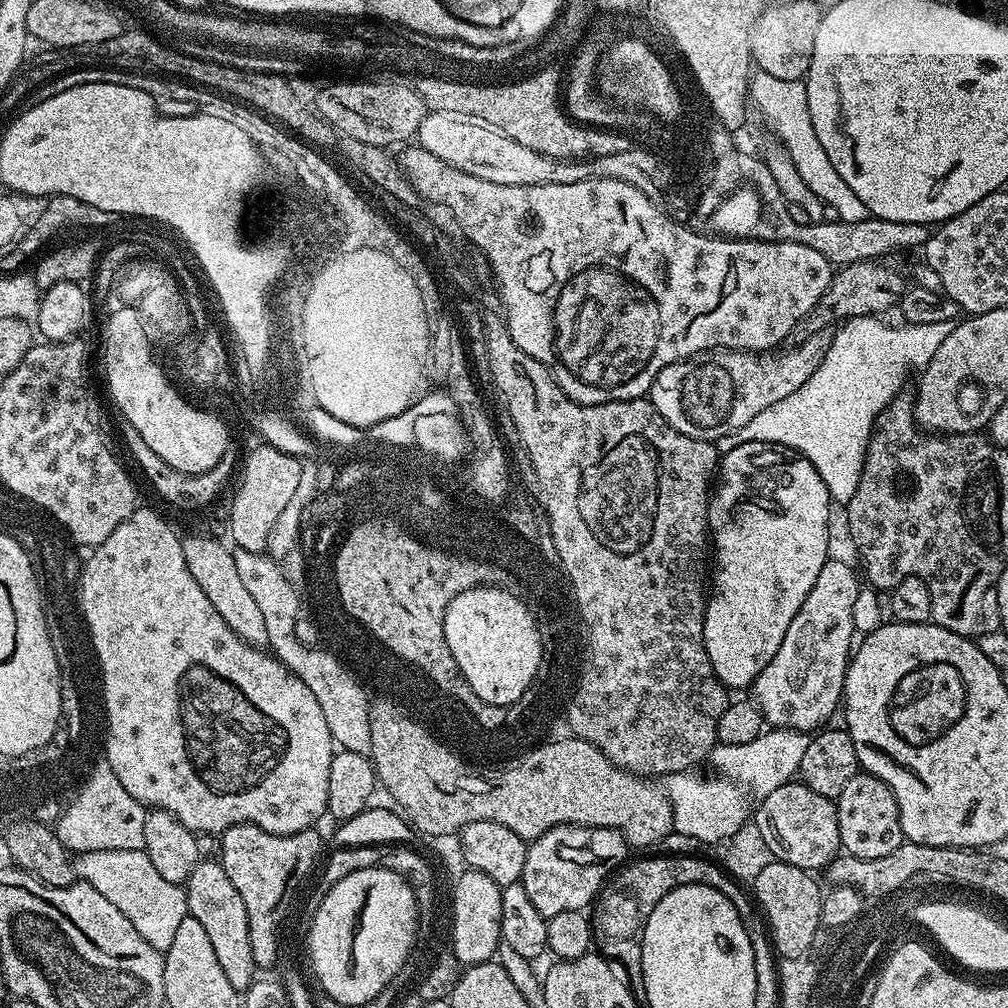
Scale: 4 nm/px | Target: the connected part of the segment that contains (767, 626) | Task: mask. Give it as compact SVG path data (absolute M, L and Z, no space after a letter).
M743 443L742 446L736 446L734 450L723 453L718 464L718 479L715 481L714 491L708 502L708 531L714 555L724 563L725 568L715 577L714 588L710 591L704 606L704 645L706 654L710 658L710 666L714 666L714 674L723 682L725 688L729 690L751 689L758 674L762 674L762 670L770 666L770 658L778 654L778 646L782 646L782 638L786 638L786 630L790 622L794 622L794 614L798 614L802 602L806 602L806 594L810 594L814 582L818 582L818 574L822 566L829 560L827 552L829 503L826 482L822 482L818 470L814 470L814 466L805 456L797 456L791 450L781 450L779 447L764 443Z

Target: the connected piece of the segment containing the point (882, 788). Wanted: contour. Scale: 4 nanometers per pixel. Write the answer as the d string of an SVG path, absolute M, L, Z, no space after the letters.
M861 770L854 778L850 778L850 782L842 789L842 794L836 797L834 803L838 814L840 846L847 855L854 858L886 858L886 854L897 855L901 851L905 838L898 818L898 802L886 782Z

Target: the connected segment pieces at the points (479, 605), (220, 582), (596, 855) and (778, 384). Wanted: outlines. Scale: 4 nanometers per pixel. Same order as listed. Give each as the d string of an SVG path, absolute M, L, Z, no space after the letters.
M466 590L452 599L450 606L446 606L444 633L446 646L450 646L450 654L454 654L454 662L458 662L460 673L474 694L478 694L484 702L505 709L518 702L523 691L530 686L537 668L532 623L526 620L526 614L520 607L499 594L493 594L491 590Z
M187 536L182 539L182 554L186 554L186 567L194 574L194 582L202 586L202 594L210 598L210 606L222 614L222 622L254 648L263 649L267 645L266 625L262 619L262 609L258 602L246 591L242 577L234 566L232 548L227 543L215 540L212 536Z
M563 824L546 830L546 834L528 844L526 866L520 875L520 883L524 885L530 902L534 902L538 914L547 918L566 910L578 912L595 901L609 877L629 859L628 855L630 849L624 835L612 828Z
M827 331L810 334L800 346L777 352L745 352L738 348L699 352L663 368L658 378L654 378L650 399L674 430L682 430L690 438L715 442L734 430L742 430L766 406L774 406L774 402L782 402L782 398L794 394L822 366L831 341L832 332Z

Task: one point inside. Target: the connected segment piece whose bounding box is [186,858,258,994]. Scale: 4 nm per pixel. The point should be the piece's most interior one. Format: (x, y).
(212, 898)

